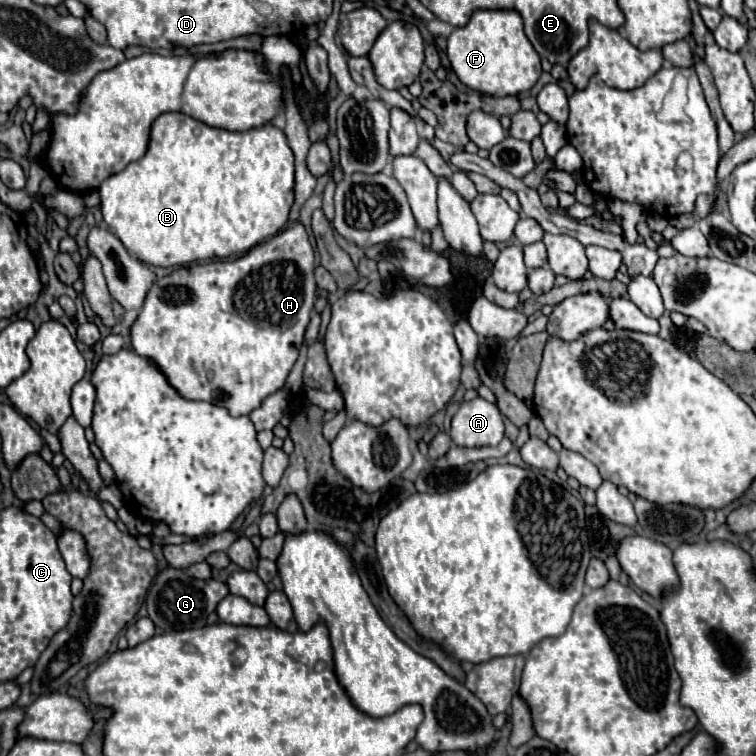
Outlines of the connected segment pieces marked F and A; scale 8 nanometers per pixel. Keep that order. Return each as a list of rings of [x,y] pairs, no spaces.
[[[476,11],[468,25],[452,31],[446,55],[454,73],[466,87],[478,93],[488,93],[490,97],[506,97],[528,91],[542,73],[540,57],[524,35],[518,11]]]
[[[482,397],[464,401],[452,417],[450,437],[458,447],[496,447],[504,437],[502,413]]]

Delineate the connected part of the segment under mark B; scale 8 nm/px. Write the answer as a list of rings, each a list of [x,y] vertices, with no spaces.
[[[162,113],[160,117],[156,117],[156,121],[152,123],[150,129],[150,143],[148,143],[148,151],[142,159],[130,163],[126,169],[122,169],[120,173],[114,173],[110,177],[106,177],[102,181],[102,185],[98,187],[100,199],[102,199],[102,215],[106,225],[114,231],[114,235],[124,243],[124,247],[142,263],[154,265],[154,267],[178,267],[178,265],[188,265],[192,261],[204,261],[204,259],[212,259],[212,257],[230,257],[236,253],[246,253],[252,247],[256,247],[258,243],[278,235],[286,223],[288,223],[288,215],[290,209],[294,205],[294,185],[296,185],[296,177],[294,177],[294,153],[288,145],[288,139],[284,135],[284,131],[280,131],[274,125],[262,125],[258,129],[250,129],[250,131],[226,131],[226,129],[216,129],[216,127],[208,127],[202,121],[196,121],[184,113]]]

